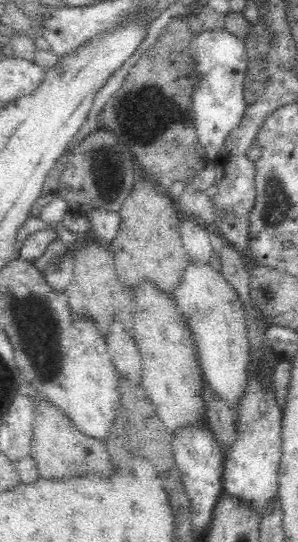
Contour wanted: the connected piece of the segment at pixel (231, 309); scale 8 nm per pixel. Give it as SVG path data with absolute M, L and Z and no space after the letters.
M189 261L172 297L192 332L204 382L220 399L236 405L246 387L251 351L239 295L221 272L216 272L208 263Z

